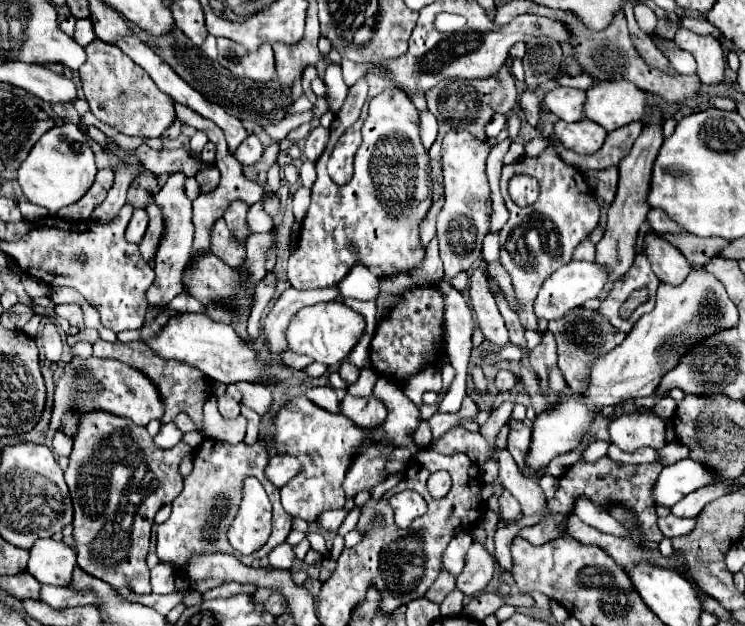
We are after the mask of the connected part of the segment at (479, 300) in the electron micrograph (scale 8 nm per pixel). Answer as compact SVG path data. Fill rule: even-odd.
M477 268L470 277L469 296L471 296L471 306L475 312L475 320L483 332L483 336L497 344L505 346L509 342L505 322L497 310L495 304L495 294L489 288L489 282L481 269Z

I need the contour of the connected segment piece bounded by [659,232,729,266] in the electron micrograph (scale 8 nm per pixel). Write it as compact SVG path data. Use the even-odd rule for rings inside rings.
M659 234L665 240L669 240L673 246L681 250L681 254L691 262L691 264L707 264L707 260L715 258L719 254L719 248L729 244L729 240L723 238L699 238L693 234Z

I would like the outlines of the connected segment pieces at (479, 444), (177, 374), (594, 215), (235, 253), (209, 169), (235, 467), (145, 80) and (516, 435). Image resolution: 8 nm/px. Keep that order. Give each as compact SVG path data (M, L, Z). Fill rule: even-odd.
M463 426L455 427L439 440L432 441L430 447L443 455L463 452L475 464L483 464L487 460L487 456L491 454L491 448L487 444L487 440L479 432L471 432Z
M99 340L95 346L93 346L93 356L99 356L99 358L115 358L115 360L121 360L141 372L145 372L147 376L151 376L151 380L157 384L159 392L161 392L161 398L165 402L165 414L161 418L161 422L171 422L179 412L187 412L191 414L191 420L197 424L197 432L201 436L205 436L205 430L203 430L203 402L209 398L211 394L211 388L209 388L209 380L207 376L203 376L197 368L185 364L185 362L175 362L175 360L163 360L159 356L155 356L147 345L142 341L133 341L129 343L123 343L117 340L117 342L105 342L105 340Z
M547 138L547 148L539 156L525 156L525 158L517 160L515 164L503 166L501 194L503 194L507 210L509 210L509 220L503 226L503 230L499 232L501 264L511 276L517 300L525 306L525 310L519 314L523 326L537 330L537 318L533 314L533 300L535 300L543 280L547 276L551 276L563 264L569 264L573 248L579 242L583 242L587 238L587 234L597 226L599 206L597 206L583 174L561 160L551 138ZM515 174L531 174L539 180L541 194L533 206L521 208L511 200L511 196L507 192L507 182Z
M219 218L215 226L211 226L211 252L231 268L243 262L243 246L233 242L233 234L229 232L223 218Z
M205 166L203 170L197 172L195 180L199 182L201 188L205 188L205 192L211 192L211 190L215 190L217 184L219 184L219 168L215 168L215 166Z
M205 440L195 452L193 452L193 472L185 478L185 486L181 494L171 502L173 512L167 522L159 524L157 528L157 556L159 560L171 562L177 566L177 570L183 570L183 564L187 562L189 556L201 554L201 552L229 552L235 554L243 564L251 564L255 558L267 556L275 546L283 544L289 530L291 530L291 516L283 510L279 502L279 488L271 486L271 482L265 478L263 470L267 466L267 450L261 442L247 446L247 444L229 444L229 442L219 442L219 440ZM245 476L255 476L261 482L273 504L273 532L259 548L259 552L251 556L243 556L235 552L225 536L231 520L237 514L237 506L241 500L241 480Z
M95 38L85 46L87 62L79 68L81 84L91 112L111 128L127 136L149 136L157 138L177 120L175 102L171 96L161 92L157 84L139 68L127 54L123 54L115 44L107 44Z
M507 422L511 432L507 440L507 450L515 458L519 470L527 470L527 448L531 448L531 428L527 428L523 422Z

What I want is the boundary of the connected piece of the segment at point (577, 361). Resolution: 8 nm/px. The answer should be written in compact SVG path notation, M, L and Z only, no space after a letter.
M573 308L567 316L563 316L563 320L551 320L549 330L555 334L555 340L557 340L559 370L567 386L571 388L571 392L581 392L581 394L587 392L589 388L587 380L589 380L589 372L591 372L589 368L593 358L605 356L625 338L623 332L615 332L615 328L611 328L611 322L601 312L587 310L587 308Z

